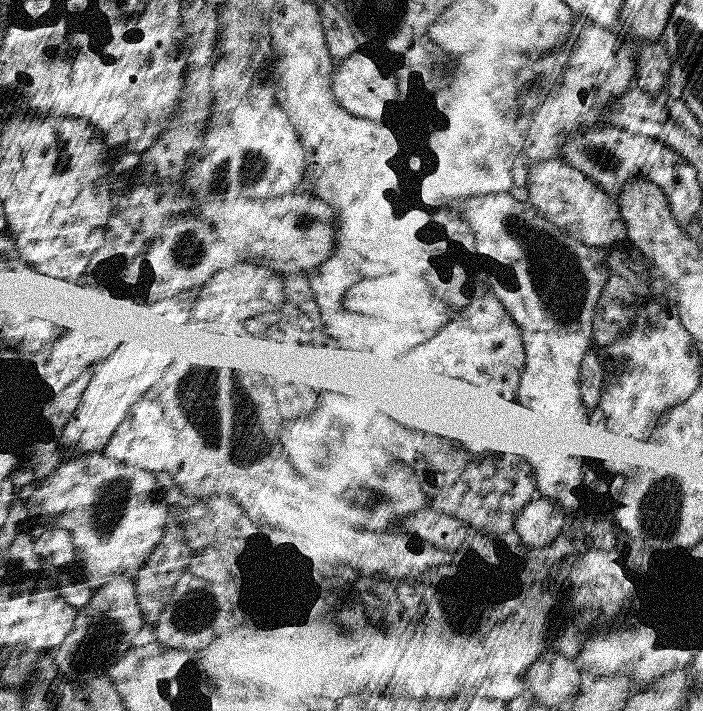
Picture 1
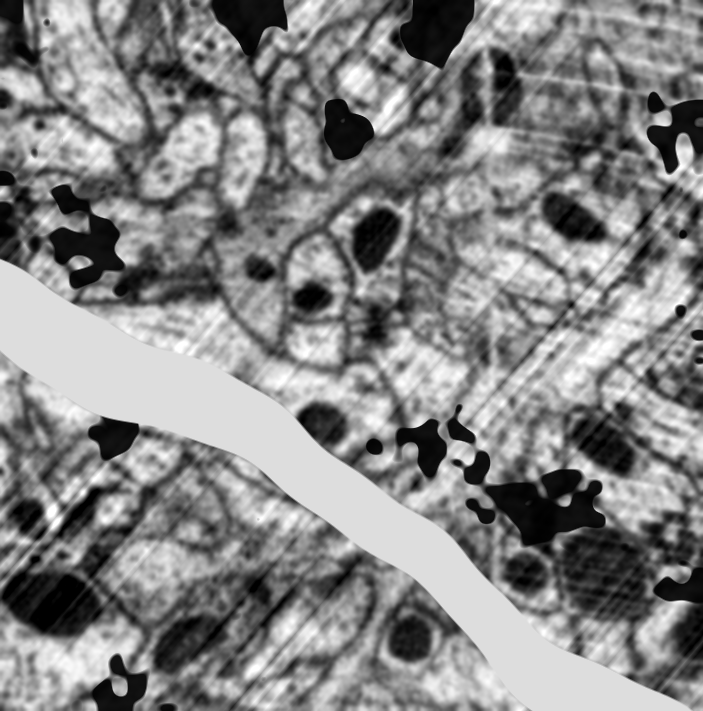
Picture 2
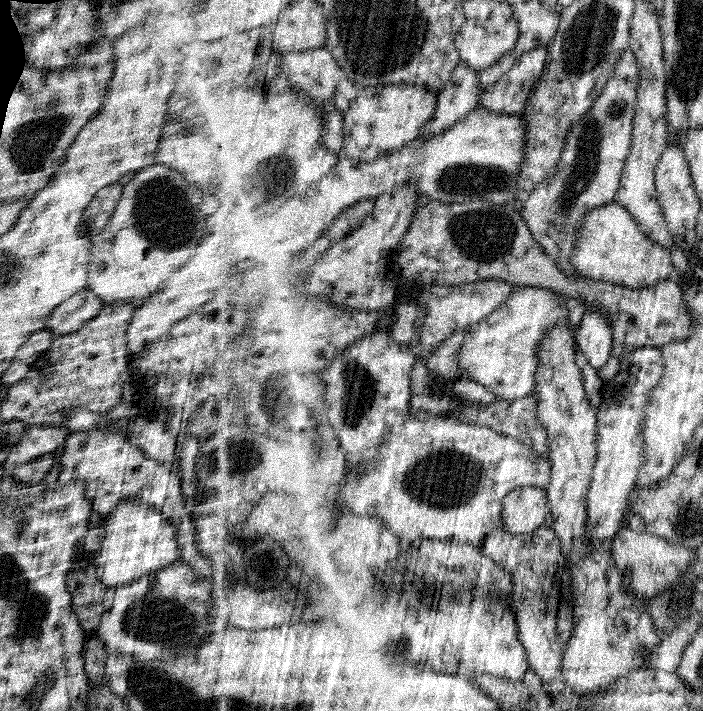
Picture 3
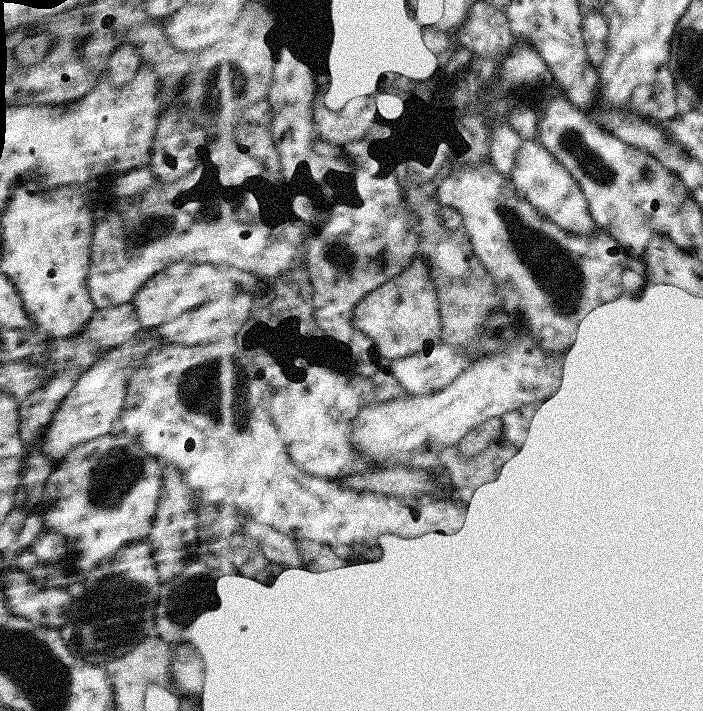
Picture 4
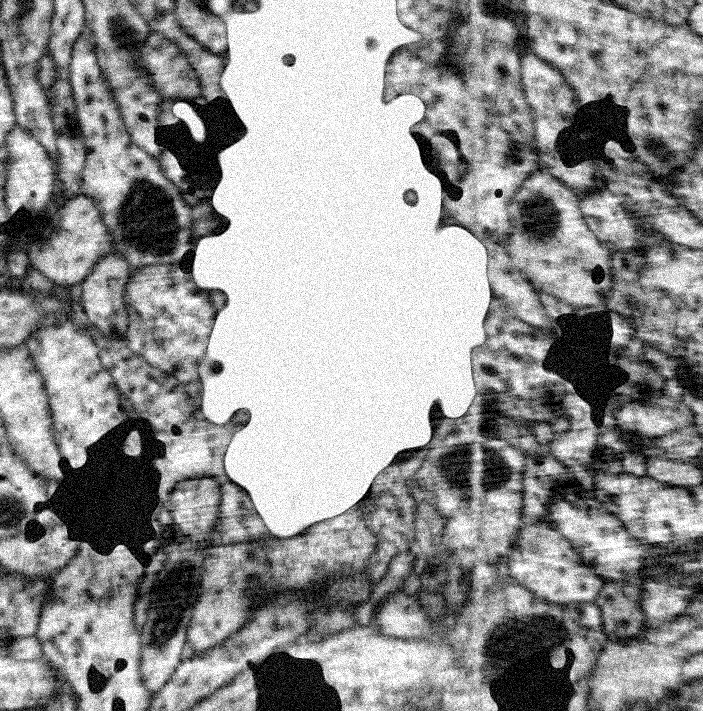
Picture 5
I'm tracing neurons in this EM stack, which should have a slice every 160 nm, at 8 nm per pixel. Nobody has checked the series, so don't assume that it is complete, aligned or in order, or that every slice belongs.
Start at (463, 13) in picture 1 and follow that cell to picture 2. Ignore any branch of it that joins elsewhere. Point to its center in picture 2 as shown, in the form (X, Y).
(305, 20)

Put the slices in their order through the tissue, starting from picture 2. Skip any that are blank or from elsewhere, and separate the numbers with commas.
2, 4, 1, 3, 5

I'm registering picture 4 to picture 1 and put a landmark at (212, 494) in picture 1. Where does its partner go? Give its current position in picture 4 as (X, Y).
(215, 482)

